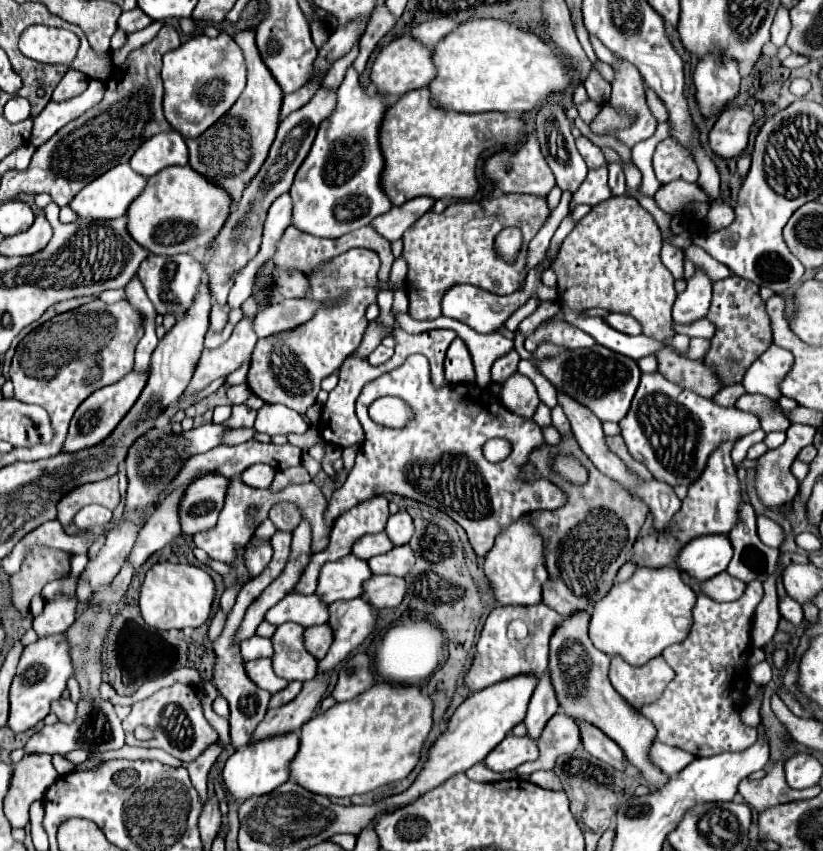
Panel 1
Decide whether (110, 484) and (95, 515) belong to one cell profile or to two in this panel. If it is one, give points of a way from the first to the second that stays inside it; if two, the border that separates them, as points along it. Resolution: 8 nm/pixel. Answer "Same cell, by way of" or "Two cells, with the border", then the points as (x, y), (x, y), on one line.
Two cells, with the border (73, 524), (75, 515), (77, 515), (77, 513), (87, 505), (99, 504), (103, 507), (112, 510)

